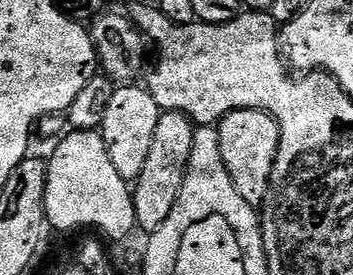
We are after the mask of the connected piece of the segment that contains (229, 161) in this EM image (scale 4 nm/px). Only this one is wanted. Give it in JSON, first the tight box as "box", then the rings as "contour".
{"box":[217,110,282,207],"contour":[[[233,110],[223,116],[217,128],[220,156],[224,156],[224,168],[228,168],[228,176],[232,176],[236,192],[240,192],[240,196],[244,196],[250,206],[261,207],[271,191],[270,177],[282,139],[278,122],[263,110]]]}

